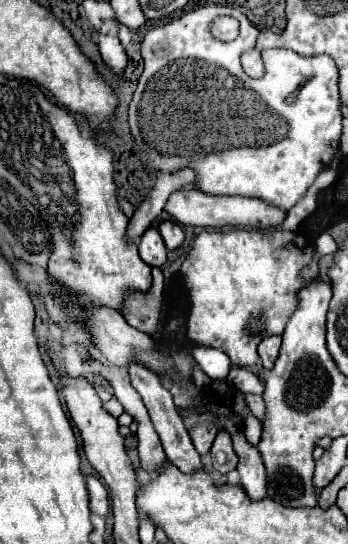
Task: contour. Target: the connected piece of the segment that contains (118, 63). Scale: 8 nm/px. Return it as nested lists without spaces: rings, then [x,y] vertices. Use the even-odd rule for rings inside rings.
[[[104,20],[98,30],[98,50],[104,58],[104,62],[120,74],[126,68],[126,52],[118,40],[118,24],[114,20]]]

